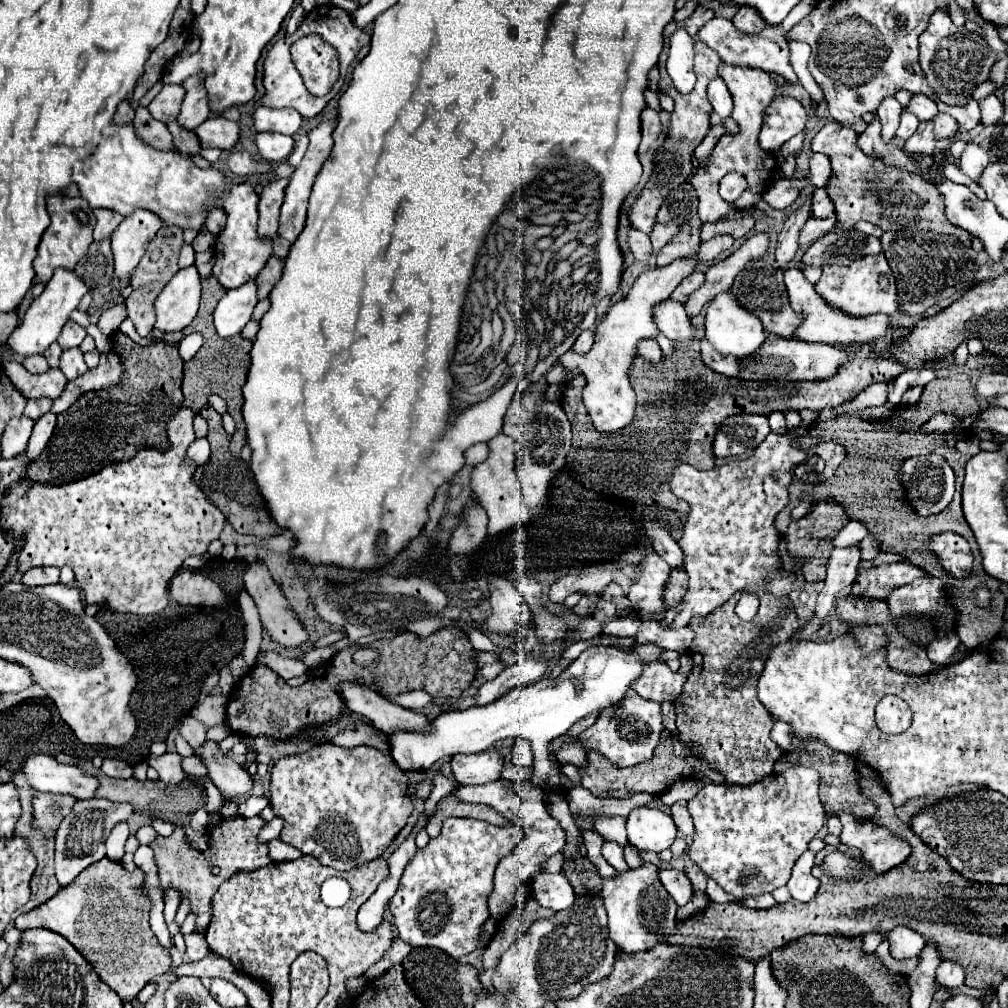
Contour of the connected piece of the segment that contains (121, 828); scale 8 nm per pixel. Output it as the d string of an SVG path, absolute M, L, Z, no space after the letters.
M118 823L116 829L112 829L110 835L108 835L108 839L104 841L104 845L106 845L106 857L114 859L114 861L120 861L124 857L124 843L126 843L128 837L130 837L128 823Z

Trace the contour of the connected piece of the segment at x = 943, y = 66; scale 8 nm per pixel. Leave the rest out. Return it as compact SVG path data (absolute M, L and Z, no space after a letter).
M942 9L930 17L928 29L920 35L920 67L934 95L946 105L962 105L972 99L972 91L988 79L994 63L996 53L982 41L982 37L966 31L966 27L956 27L950 15Z

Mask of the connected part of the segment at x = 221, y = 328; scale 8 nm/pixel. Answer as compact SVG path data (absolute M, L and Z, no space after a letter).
M250 281L238 289L230 289L216 305L214 327L220 337L238 335L250 321L256 299L256 283Z

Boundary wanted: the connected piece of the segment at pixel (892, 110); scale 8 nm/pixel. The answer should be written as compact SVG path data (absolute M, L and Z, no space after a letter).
M894 97L884 99L884 103L880 103L880 107L876 109L876 115L882 123L882 139L884 141L890 141L896 135L896 129L900 123L900 113L902 113L902 105Z

